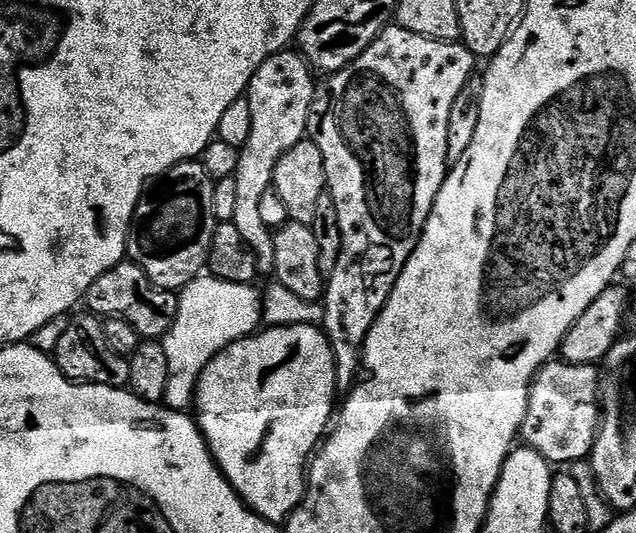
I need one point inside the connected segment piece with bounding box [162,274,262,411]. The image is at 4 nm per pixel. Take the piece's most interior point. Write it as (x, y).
(212, 314)

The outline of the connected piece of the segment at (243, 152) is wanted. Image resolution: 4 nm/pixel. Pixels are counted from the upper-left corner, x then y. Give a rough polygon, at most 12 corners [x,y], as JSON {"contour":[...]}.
{"contour":[[296,50],[248,84],[250,138],[234,177],[238,226],[261,277],[274,273],[262,194],[306,139],[317,87]]}

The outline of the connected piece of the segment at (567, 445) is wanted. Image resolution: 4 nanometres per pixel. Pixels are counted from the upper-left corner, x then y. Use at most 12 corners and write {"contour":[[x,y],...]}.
{"contour":[[549,362],[520,436],[553,466],[592,455],[602,372]]}

